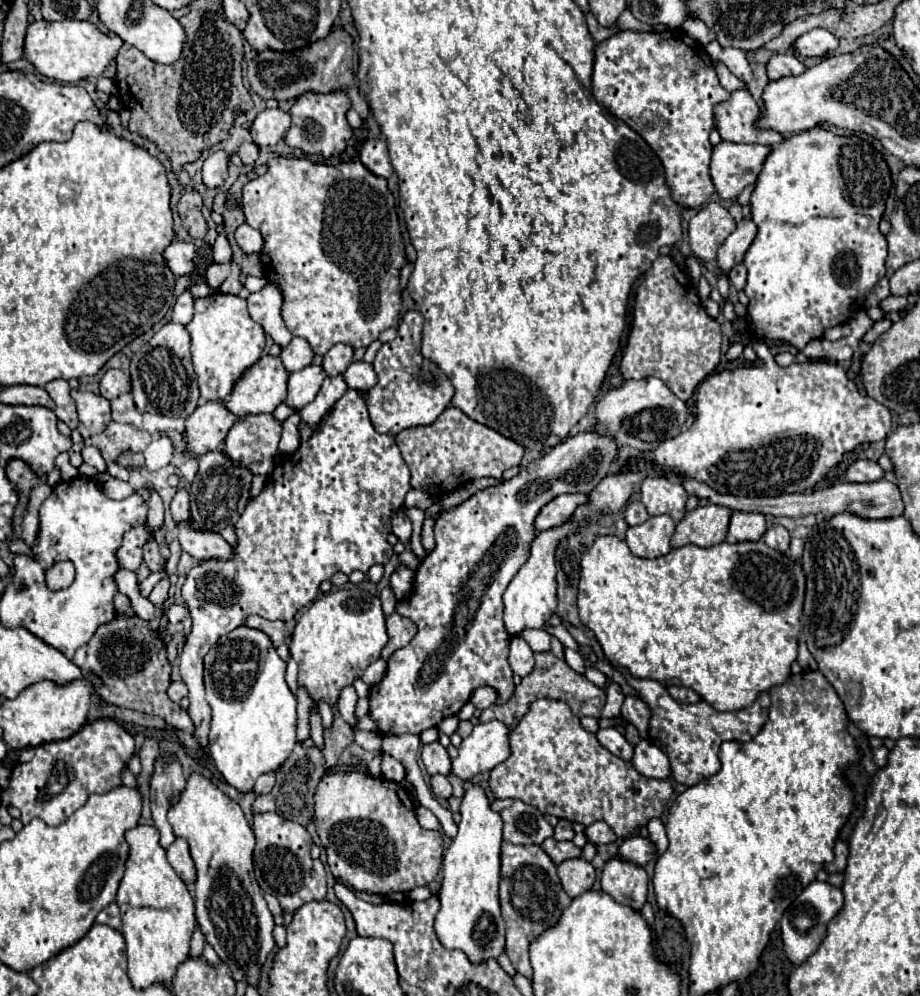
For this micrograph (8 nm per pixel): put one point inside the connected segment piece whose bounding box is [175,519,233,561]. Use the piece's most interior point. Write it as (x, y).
(201, 544)

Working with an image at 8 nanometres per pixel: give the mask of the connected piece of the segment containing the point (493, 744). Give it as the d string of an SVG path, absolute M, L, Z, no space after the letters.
M489 721L489 723L479 723L473 727L471 735L463 739L463 743L459 745L459 755L451 761L451 773L463 781L473 779L477 773L483 771L491 771L493 767L497 767L499 763L503 763L507 759L509 751L509 743L507 743L507 735L509 735L511 727L507 727L505 723L499 721Z

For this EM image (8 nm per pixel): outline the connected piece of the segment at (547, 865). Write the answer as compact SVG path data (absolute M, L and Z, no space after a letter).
M501 843L501 883L499 883L501 913L507 923L507 947L505 953L511 959L517 973L531 979L533 971L529 965L529 945L543 931L553 927L563 909L571 903L571 897L563 891L557 877L555 863L539 845L513 845Z

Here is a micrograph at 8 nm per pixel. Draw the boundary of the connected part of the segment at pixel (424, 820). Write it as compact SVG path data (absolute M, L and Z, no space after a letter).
M417 807L417 819L419 819L419 825L425 827L425 829L439 829L439 819L425 807Z

